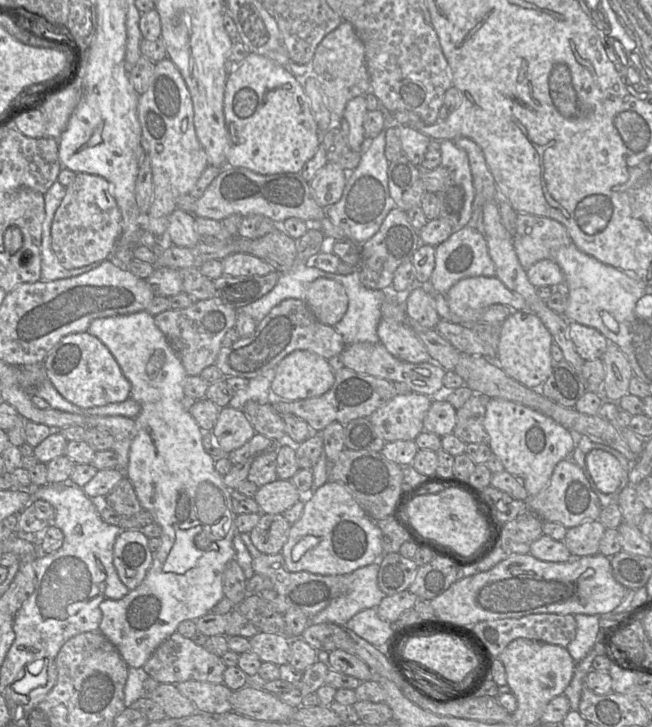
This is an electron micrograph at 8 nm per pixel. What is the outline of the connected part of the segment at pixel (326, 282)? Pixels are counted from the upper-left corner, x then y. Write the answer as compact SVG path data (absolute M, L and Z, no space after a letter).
M324 277L307 286L304 301L318 321L332 327L343 318L348 308L344 286Z

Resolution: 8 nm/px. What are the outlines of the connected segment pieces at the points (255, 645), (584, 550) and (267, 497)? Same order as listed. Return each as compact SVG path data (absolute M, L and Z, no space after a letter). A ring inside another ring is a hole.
M260 632L249 639L250 651L255 653L261 662L271 662L277 666L287 664L290 659L291 640L285 635Z
M588 520L567 529L564 544L573 558L599 553L599 543L606 528L597 520Z
M277 479L258 488L254 499L262 514L283 514L298 502L302 495L289 479Z

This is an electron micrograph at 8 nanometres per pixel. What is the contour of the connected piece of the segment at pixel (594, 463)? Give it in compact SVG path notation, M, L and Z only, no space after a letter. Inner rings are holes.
M591 450L586 455L586 468L584 474L594 492L617 496L629 484L628 471L615 456L604 450Z

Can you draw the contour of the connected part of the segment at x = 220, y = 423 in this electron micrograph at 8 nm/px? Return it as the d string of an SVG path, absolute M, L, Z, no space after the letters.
M227 406L220 408L212 433L219 447L229 454L248 442L256 431L243 410Z

